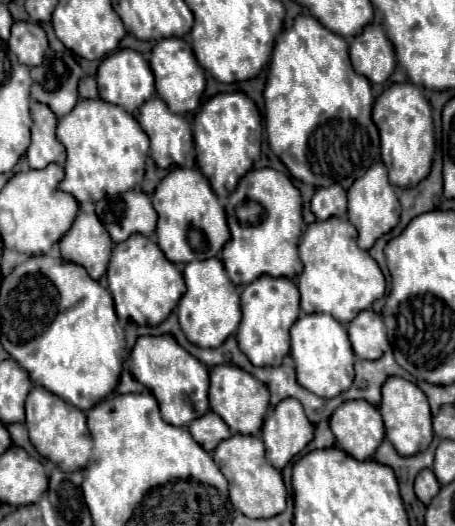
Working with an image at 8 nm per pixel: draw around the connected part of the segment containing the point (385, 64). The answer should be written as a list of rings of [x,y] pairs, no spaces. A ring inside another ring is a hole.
[[[367,25],[349,47],[355,73],[367,77],[371,83],[383,83],[395,71],[393,45],[385,37],[381,25]]]

